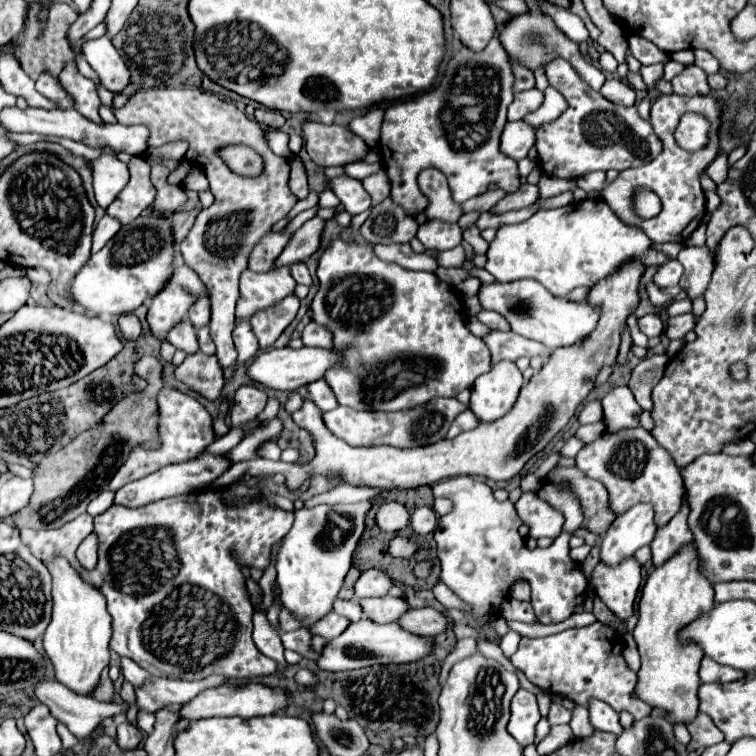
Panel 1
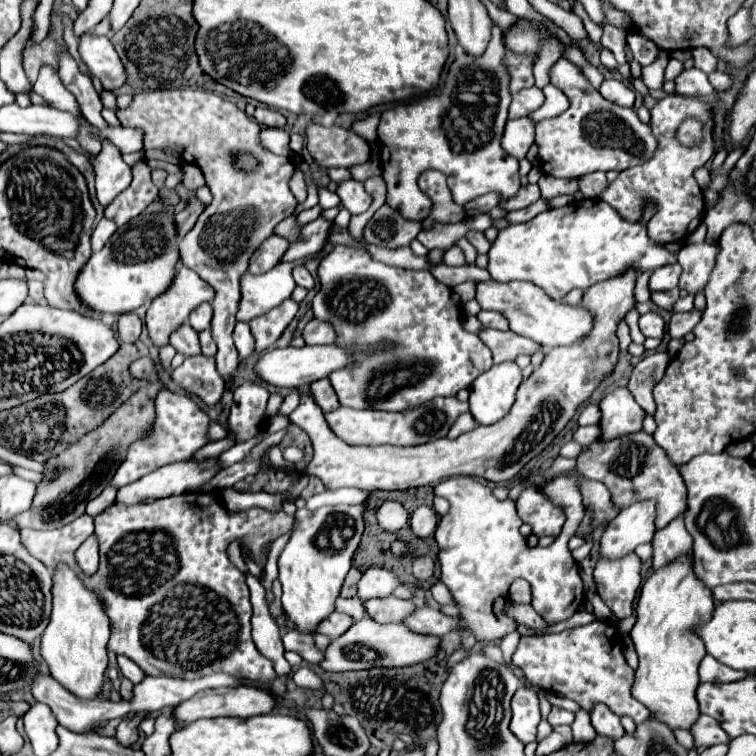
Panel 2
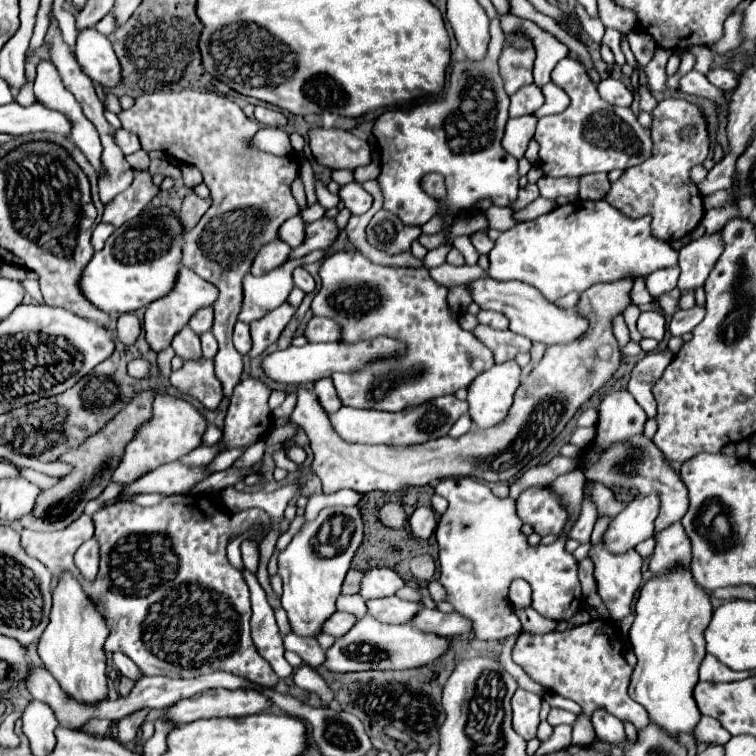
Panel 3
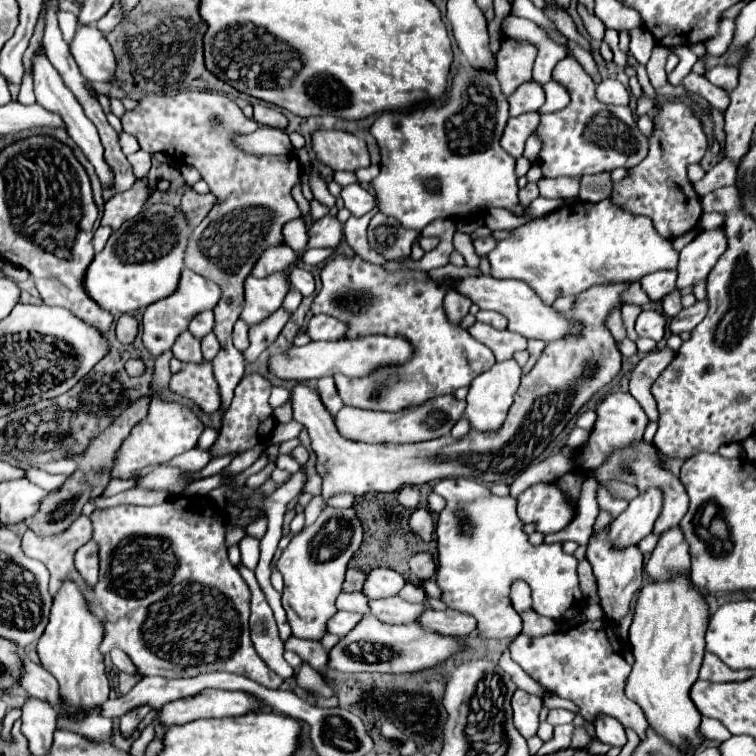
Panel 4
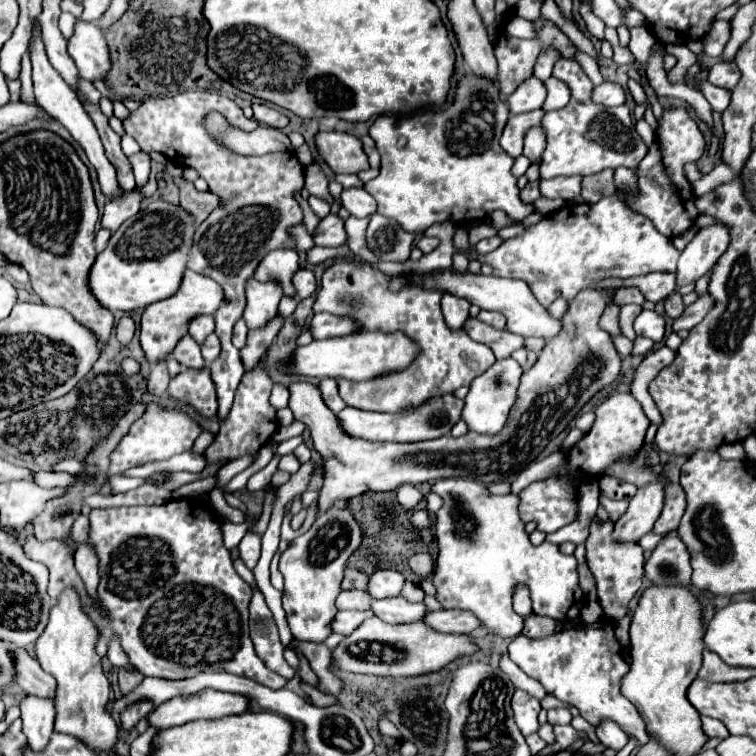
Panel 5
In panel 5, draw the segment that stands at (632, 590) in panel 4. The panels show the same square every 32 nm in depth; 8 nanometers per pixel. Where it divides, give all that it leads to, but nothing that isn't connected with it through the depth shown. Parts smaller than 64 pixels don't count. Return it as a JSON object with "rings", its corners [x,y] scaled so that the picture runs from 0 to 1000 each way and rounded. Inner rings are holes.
{"rings":[[[786,685],[783,696],[780,696],[780,709],[775,714],[775,741],[788,765],[794,802],[796,802],[802,817],[815,823],[831,812],[831,799],[849,775],[852,735],[849,735],[849,725],[844,720],[815,717],[810,712],[810,698],[812,698],[810,690],[791,693],[791,688]]]}

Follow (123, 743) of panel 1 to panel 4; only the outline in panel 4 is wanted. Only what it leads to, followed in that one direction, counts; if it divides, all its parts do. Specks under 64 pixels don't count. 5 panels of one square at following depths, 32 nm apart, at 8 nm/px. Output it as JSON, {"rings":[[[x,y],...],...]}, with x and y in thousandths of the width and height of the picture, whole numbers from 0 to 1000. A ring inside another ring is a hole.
{"rings":[[[188,934],[188,937],[180,937],[180,939],[169,942],[169,944],[164,944],[164,947],[159,950],[159,971],[161,971],[161,976],[172,976],[172,974],[180,968],[183,958],[190,952],[190,947],[193,947],[198,939],[201,939],[198,934]]]}

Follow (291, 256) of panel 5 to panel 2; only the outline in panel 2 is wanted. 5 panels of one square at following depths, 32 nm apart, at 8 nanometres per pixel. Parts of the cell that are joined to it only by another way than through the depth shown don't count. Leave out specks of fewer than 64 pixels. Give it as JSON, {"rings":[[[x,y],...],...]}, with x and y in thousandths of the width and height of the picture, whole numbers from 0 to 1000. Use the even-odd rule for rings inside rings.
{"rings":[[[365,310],[360,315],[352,315],[341,325],[341,331],[336,333],[328,357],[333,362],[349,362],[349,360],[354,360],[357,354],[362,354],[370,347],[370,341],[378,333],[378,328],[381,328],[381,317],[378,315],[365,312]]]}

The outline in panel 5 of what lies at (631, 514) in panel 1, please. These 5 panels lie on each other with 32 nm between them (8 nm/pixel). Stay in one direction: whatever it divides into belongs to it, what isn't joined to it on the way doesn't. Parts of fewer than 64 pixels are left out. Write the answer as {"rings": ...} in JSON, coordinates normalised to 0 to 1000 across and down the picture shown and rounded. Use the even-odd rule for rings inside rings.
{"rings":[[[857,640],[841,651],[833,661],[831,675],[812,690],[812,714],[817,717],[844,717],[857,706],[876,677],[878,646],[876,640]]]}

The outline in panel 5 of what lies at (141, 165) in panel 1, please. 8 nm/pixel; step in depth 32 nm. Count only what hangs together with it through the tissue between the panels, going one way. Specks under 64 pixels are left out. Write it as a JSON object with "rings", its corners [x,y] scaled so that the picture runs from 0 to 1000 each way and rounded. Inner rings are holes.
{"rings":[[[183,249],[164,254],[159,262],[143,265],[140,280],[132,291],[135,302],[153,307],[164,291],[169,291],[172,286],[180,286],[180,280],[185,280],[185,267],[188,267],[188,254]]]}

